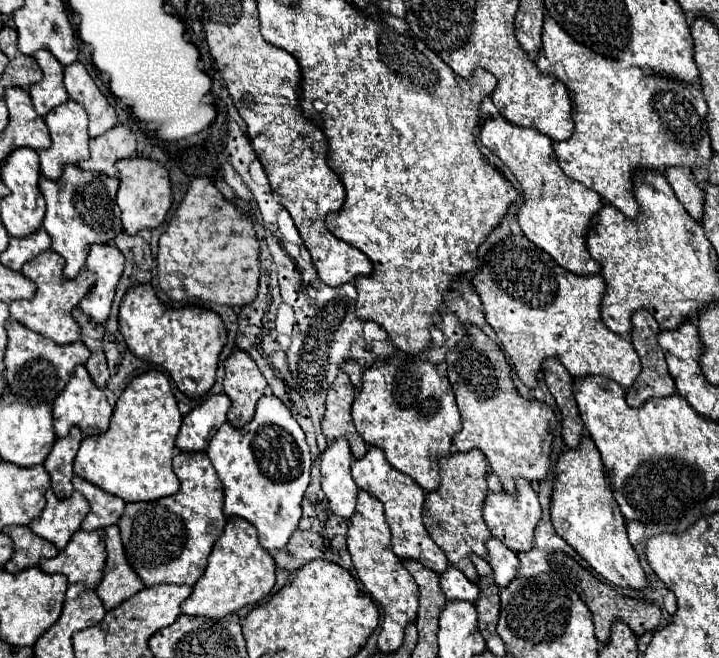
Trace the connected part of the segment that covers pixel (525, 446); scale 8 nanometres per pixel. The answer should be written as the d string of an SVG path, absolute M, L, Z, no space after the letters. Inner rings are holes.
M475 325L467 327L467 331L469 337L447 353L447 377L463 421L463 429L453 437L453 445L461 453L479 449L487 457L493 473L501 479L505 493L515 495L517 479L527 479L537 485L549 477L553 463L549 417L555 417L555 411L545 403L523 399L513 383L513 367L507 363L501 347Z

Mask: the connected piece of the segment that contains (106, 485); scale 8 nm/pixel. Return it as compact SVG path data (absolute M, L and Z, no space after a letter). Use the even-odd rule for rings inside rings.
M157 369L137 375L117 399L111 427L99 437L82 440L73 463L75 475L127 503L175 495L179 491L179 479L173 473L171 459L181 419L183 415L177 409L177 399L165 375Z

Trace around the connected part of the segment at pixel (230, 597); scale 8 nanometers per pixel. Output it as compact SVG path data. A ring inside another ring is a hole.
M231 517L223 535L217 539L205 575L195 583L193 593L181 603L181 613L203 615L203 617L225 617L247 605L257 605L275 585L275 561L259 545L257 531L249 521L241 517Z

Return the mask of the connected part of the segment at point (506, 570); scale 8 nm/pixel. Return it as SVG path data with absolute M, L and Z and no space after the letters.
M491 537L487 541L487 551L489 551L489 563L493 567L495 573L495 583L497 587L507 587L507 583L511 583L511 579L517 577L519 573L519 559L517 553L513 553L507 545L503 545L499 539Z

